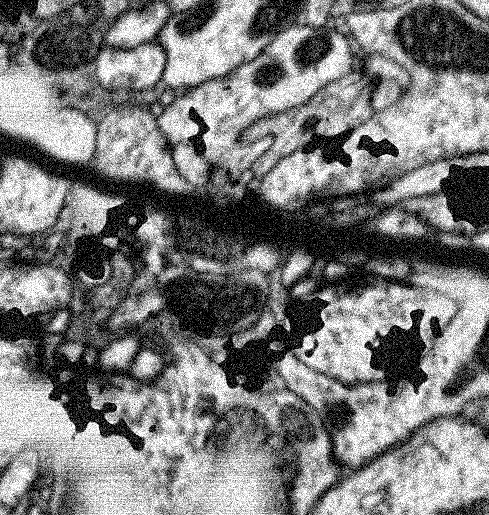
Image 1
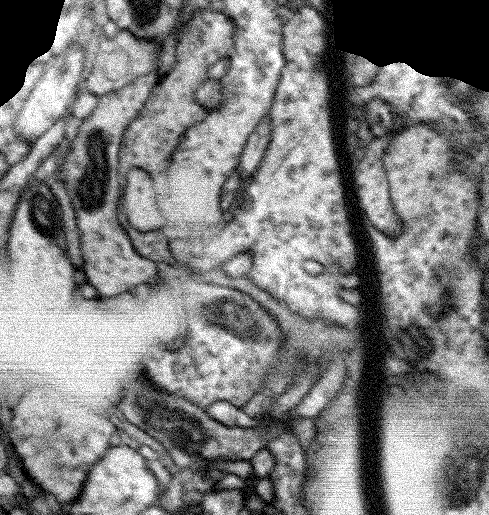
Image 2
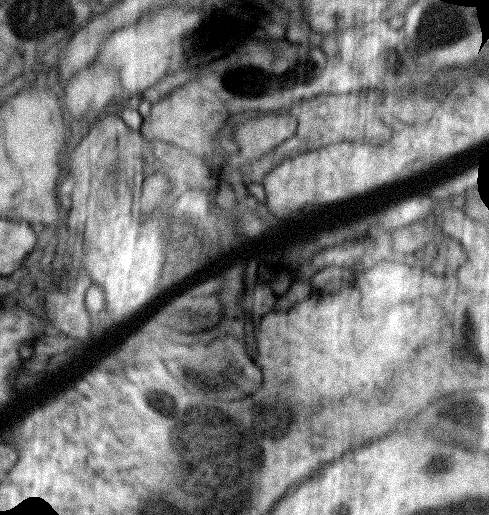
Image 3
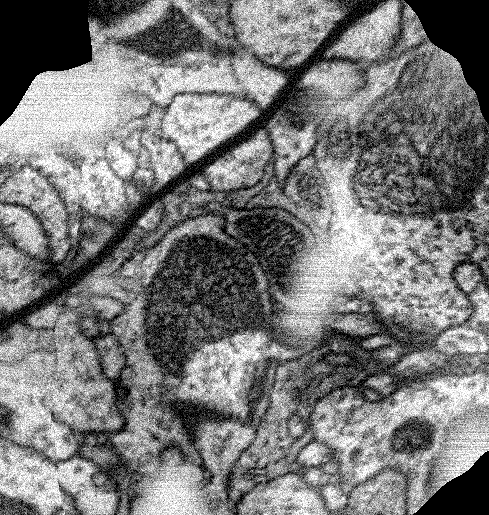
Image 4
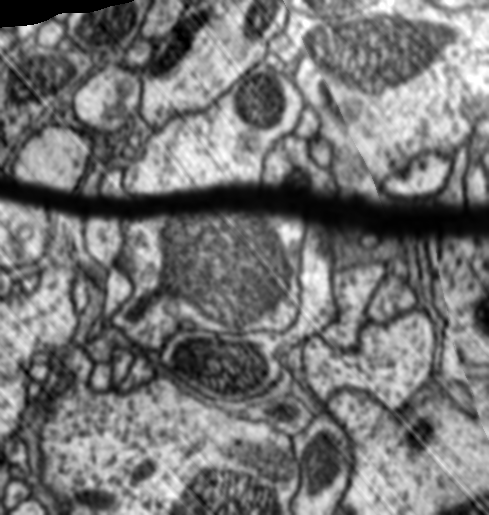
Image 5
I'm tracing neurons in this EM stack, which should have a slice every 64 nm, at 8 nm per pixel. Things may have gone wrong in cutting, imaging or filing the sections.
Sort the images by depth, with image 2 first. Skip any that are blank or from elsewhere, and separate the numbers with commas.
2, 3, 1, 4, 5

